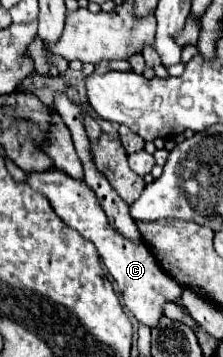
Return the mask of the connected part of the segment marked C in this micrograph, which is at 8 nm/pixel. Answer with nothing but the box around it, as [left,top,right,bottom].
[27,167,183,327]

